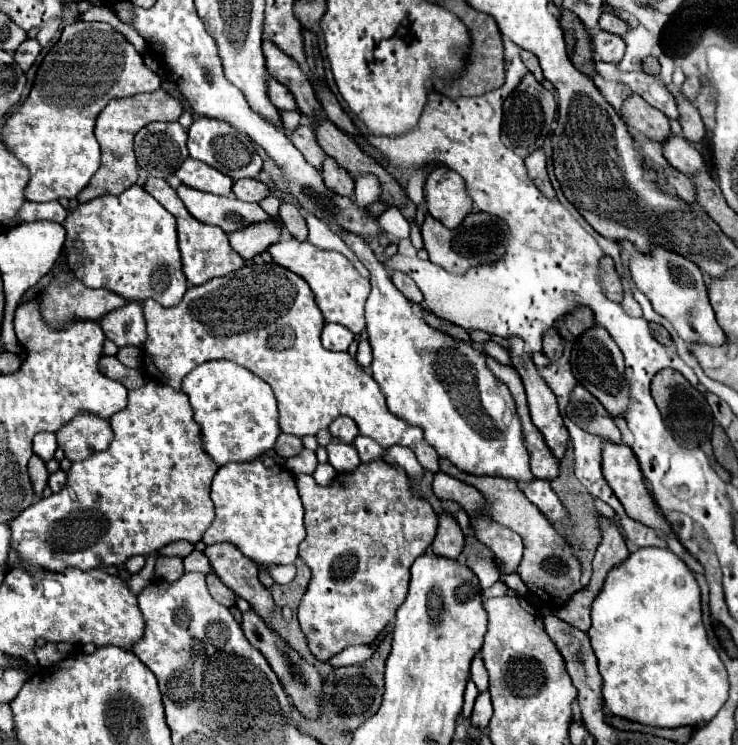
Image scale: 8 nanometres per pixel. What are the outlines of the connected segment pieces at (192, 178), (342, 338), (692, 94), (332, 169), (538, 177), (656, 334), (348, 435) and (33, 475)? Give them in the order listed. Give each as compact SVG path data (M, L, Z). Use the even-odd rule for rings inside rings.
M187 158L183 162L183 166L175 172L175 176L185 186L191 186L191 188L203 190L203 192L211 192L211 194L219 194L219 196L229 196L231 186L233 186L233 180L229 176L221 174L213 166L199 162L195 158Z
M327 322L325 328L323 328L323 334L321 334L321 342L327 350L339 350L339 352L345 352L349 348L349 344L353 342L353 334L345 328L345 326L339 326L335 322Z
M687 78L685 82L683 82L683 94L691 100L691 102L695 102L697 100L697 94L699 94L699 90L701 90L701 80L699 78Z
M325 156L321 172L323 172L325 184L333 192L337 192L337 194L349 194L349 196L353 194L353 176L345 168L341 168L331 156Z
M543 150L533 152L531 156L527 156L525 158L525 166L527 166L529 178L541 190L541 194L547 196L549 200L555 200L555 190L553 190L553 186L549 182L549 176L547 176L547 166L545 166L545 154L543 154Z
M654 322L649 323L653 337L661 344L667 346L671 344L670 333L661 325Z
M337 418L331 426L329 426L329 432L335 440L341 440L345 444L353 444L353 440L359 436L359 430L357 430L357 424L351 420L351 418Z
M35 454L29 460L29 478L31 478L31 486L35 492L35 498L39 498L43 494L43 488L47 486L47 470L45 470L45 462L41 462Z

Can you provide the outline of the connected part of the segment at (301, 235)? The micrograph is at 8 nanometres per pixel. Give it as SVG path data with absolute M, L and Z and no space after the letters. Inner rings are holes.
M283 202L281 208L279 208L279 220L291 232L293 238L297 238L297 240L307 238L307 224L305 224L297 206L293 206L289 202Z

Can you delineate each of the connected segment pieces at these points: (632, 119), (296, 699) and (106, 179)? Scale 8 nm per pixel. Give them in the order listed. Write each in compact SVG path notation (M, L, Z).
M629 94L623 100L621 112L631 128L639 130L641 134L645 134L651 140L663 142L671 134L669 118L661 110L647 104L639 94Z
M249 610L249 612L243 614L241 628L243 628L247 640L267 658L267 662L269 662L271 668L273 668L273 672L275 672L277 678L281 680L285 692L291 696L295 708L297 708L303 716L307 716L307 718L317 718L317 716L319 716L319 708L321 708L321 706L319 706L321 678L319 678L317 670L315 670L311 664L307 664L295 650L291 650L291 648L285 644L285 640L283 640L281 636L277 636L277 632L273 632L271 628L267 628L265 622L263 622L253 610Z
M155 90L151 94L135 94L119 100L111 100L101 114L97 116L95 124L95 138L101 144L101 168L95 172L95 176L89 180L87 188L79 192L77 200L83 204L87 200L105 196L105 194L121 194L129 186L137 182L137 162L135 162L135 152L133 152L133 136L137 134L139 128L147 126L149 122L163 120L163 122L173 122L181 116L183 106L181 100L167 94L165 90Z

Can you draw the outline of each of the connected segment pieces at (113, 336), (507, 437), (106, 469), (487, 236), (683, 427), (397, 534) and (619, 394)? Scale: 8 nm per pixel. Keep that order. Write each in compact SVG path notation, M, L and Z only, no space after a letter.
M127 302L117 312L109 312L105 320L99 322L105 336L121 346L143 348L147 340L147 322L143 316L143 308L137 302Z
M341 232L341 236L371 274L371 294L365 302L367 336L373 350L371 376L379 384L387 400L389 412L399 416L407 424L419 426L423 430L425 440L437 450L437 454L441 458L451 460L465 474L533 480L533 474L529 470L531 456L525 448L523 428L517 416L515 400L507 384L499 382L499 378L487 368L487 356L481 350L473 348L471 342L455 340L453 336L431 328L423 318L415 316L411 302L393 286L389 272L385 270L383 262L377 260L369 244L365 240L359 240L357 236L347 236L347 232Z
M147 382L141 388L129 390L127 408L111 416L111 428L115 438L107 450L95 452L83 462L73 462L63 490L33 502L9 522L11 548L25 564L49 572L61 572L63 568L87 572L103 566L119 566L131 556L149 556L177 540L195 544L213 522L215 512L209 488L217 468L213 460L203 454L199 426L193 420L187 394L159 382Z
M471 212L455 230L445 228L437 218L427 214L421 226L421 234L425 250L429 252L429 260L451 274L465 274L469 268L497 262L505 254L505 244L509 240L505 222L497 216L485 216L483 212Z
M665 368L661 370L653 382L651 382L651 396L663 416L665 426L669 428L671 436L687 448L697 448L709 442L711 438L711 430L713 430L713 416L711 416L711 408L707 404L707 400L695 392L695 388L675 370Z
M383 460L359 464L357 470L349 474L337 474L329 486L319 486L313 476L299 474L297 488L305 506L307 530L305 540L299 544L299 558L311 568L313 574L309 588L301 598L297 618L311 654L317 660L327 662L347 646L371 644L383 632L383 628L395 616L397 608L405 602L409 568L429 550L437 532L439 518L429 502L411 494L407 474Z
M593 324L589 330L585 330L575 342L571 352L571 370L575 380L587 388L601 404L609 410L611 416L625 414L629 404L629 384L625 380L625 364L623 354L617 348L615 340L603 330L603 326Z

